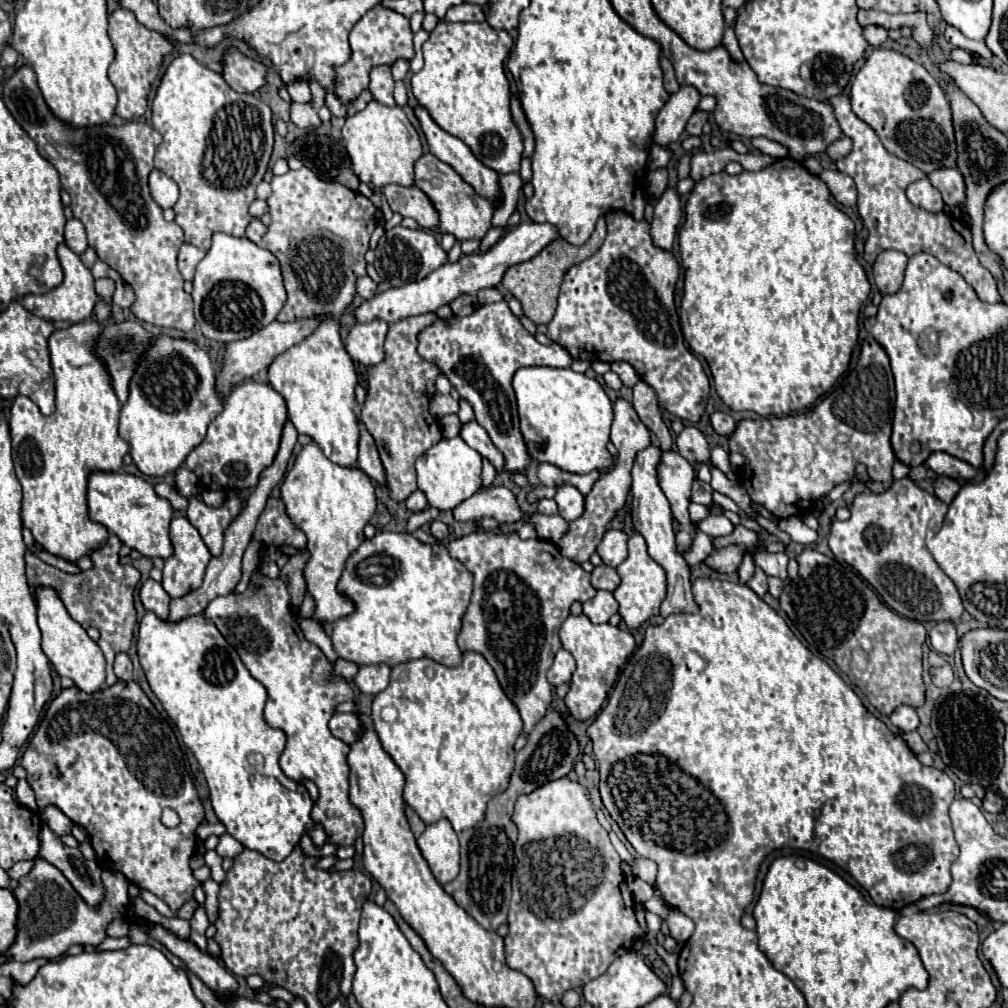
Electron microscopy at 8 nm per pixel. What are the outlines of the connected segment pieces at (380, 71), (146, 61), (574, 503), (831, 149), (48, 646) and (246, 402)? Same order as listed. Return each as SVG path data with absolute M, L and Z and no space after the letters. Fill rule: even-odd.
M377 65L369 73L369 91L373 93L373 99L379 99L379 103L393 107L393 77L389 65Z
M117 9L109 15L109 37L115 47L115 61L109 67L109 81L117 89L117 107L115 113L127 121L139 119L147 111L147 97L151 83L159 73L159 65L167 53L171 53L171 41L163 39L157 31L147 31L135 15L127 9Z
M571 485L559 487L553 499L557 501L559 515L565 521L575 521L583 513L583 499L585 497L579 491L575 491L575 487L571 487Z
M841 137L841 139L837 139L835 143L831 143L829 147L827 147L827 155L833 159L833 161L837 161L837 159L843 159L847 153L851 151L851 139L849 137Z
M41 587L37 591L37 615L39 615L39 629L41 629L41 635L43 635L43 641L41 641L43 653L47 655L49 663L59 673L59 677L69 677L75 683L75 687L79 687L85 693L99 691L105 685L105 657L103 657L99 645L85 633L85 629L79 627L79 623L75 623L67 615L67 609L63 607L59 595L55 595L55 591L51 591L49 587Z
M245 381L227 397L223 411L209 423L205 439L187 455L185 465L199 477L205 489L253 489L259 473L273 463L285 421L285 399L267 383Z

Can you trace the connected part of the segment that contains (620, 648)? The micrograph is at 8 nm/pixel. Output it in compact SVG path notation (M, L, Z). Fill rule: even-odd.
M583 613L569 615L565 619L565 623L561 625L559 637L561 637L563 647L577 661L577 669L571 677L571 689L565 697L565 705L575 719L579 719L579 721L591 719L597 715L597 711L601 709L603 701L609 695L609 689L615 685L621 665L632 655L633 649L635 649L635 639L629 631L623 631L621 627L613 627L609 623L593 625Z

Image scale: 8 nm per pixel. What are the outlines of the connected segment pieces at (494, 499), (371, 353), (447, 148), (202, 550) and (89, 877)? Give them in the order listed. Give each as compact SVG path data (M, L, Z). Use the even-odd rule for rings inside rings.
M489 487L477 491L469 499L461 501L453 509L455 521L473 521L481 517L493 517L499 523L515 523L521 519L521 509L515 495L505 487Z
M373 319L369 323L357 323L345 341L345 347L351 359L363 363L365 367L381 363L385 359L383 341L385 341L387 329L389 325L383 319Z
M415 105L413 107L415 117L419 119L421 131L427 137L429 143L429 151L441 159L443 163L451 165L455 171L459 171L459 175L463 175L463 179L467 179L467 183L471 183L471 187L475 187L475 191L479 191L479 195L485 195L489 199L499 195L499 175L485 167L473 153L471 149L455 135L443 131L429 115L429 111L423 105Z
M175 515L171 521L171 543L173 543L173 555L165 559L161 585L171 599L177 599L177 597L185 597L187 593L195 591L201 585L211 553L207 551L199 531L195 531L195 527L189 523L185 515Z
M43 825L39 831L39 843L41 859L55 865L87 903L95 905L99 903L99 899L103 899L101 867L97 861L85 859L79 849L63 845L61 837L47 825Z

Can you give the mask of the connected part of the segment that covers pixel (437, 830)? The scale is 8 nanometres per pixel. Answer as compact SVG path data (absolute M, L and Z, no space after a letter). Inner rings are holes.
M439 819L423 831L417 845L429 863L435 879L445 885L459 873L459 839L447 819Z

